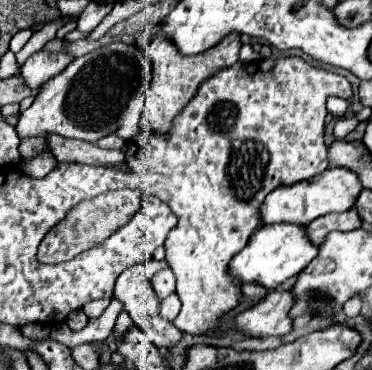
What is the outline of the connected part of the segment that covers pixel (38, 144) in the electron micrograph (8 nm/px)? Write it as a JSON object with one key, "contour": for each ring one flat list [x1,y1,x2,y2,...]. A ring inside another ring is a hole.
{"contour":[[26,138,20,142,20,156,24,160,30,160,46,150,48,150,48,142,44,138]]}

